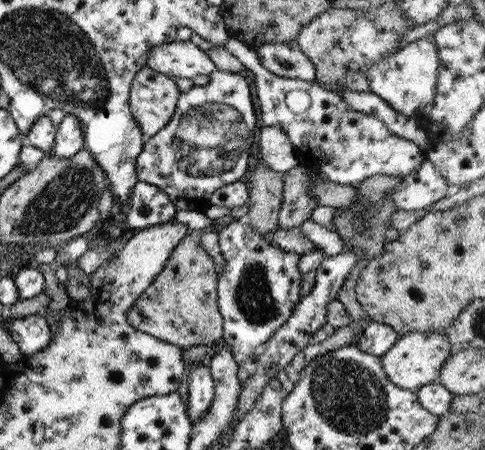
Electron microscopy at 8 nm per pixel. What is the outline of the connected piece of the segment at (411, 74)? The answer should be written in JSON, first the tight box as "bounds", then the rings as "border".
{"bounds":[365,39,440,121],"border":[[[417,39],[391,52],[384,60],[365,74],[371,91],[385,100],[398,113],[425,121],[434,107],[436,79],[440,59],[436,45],[426,39]]]}

